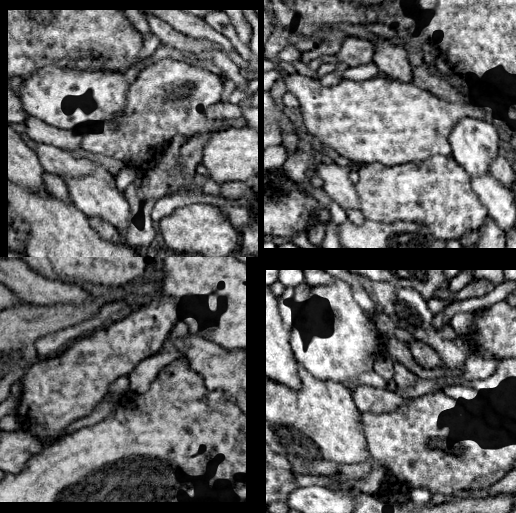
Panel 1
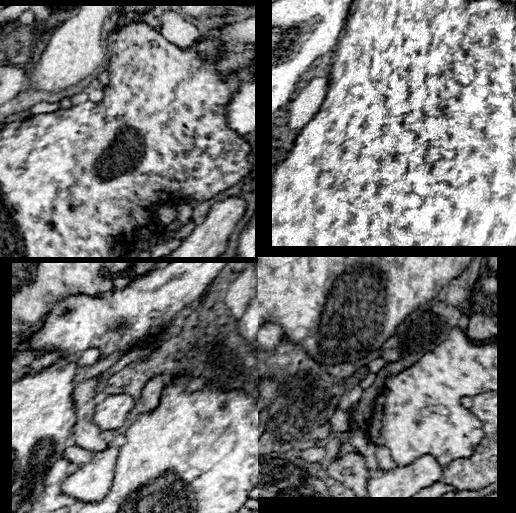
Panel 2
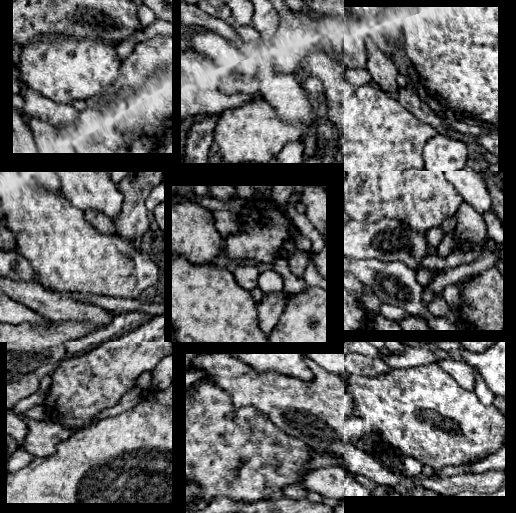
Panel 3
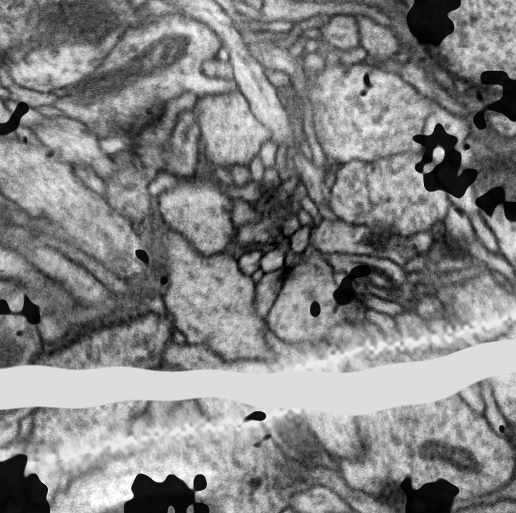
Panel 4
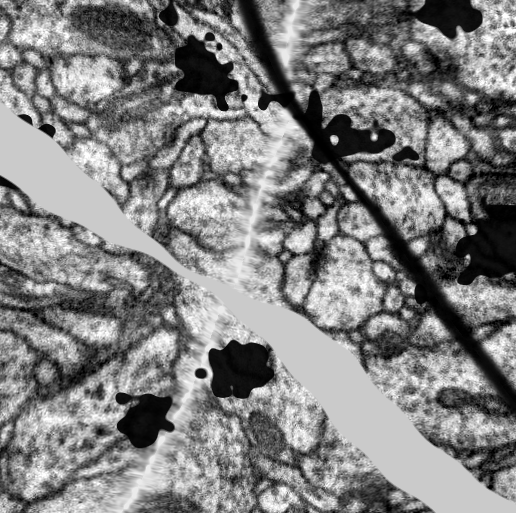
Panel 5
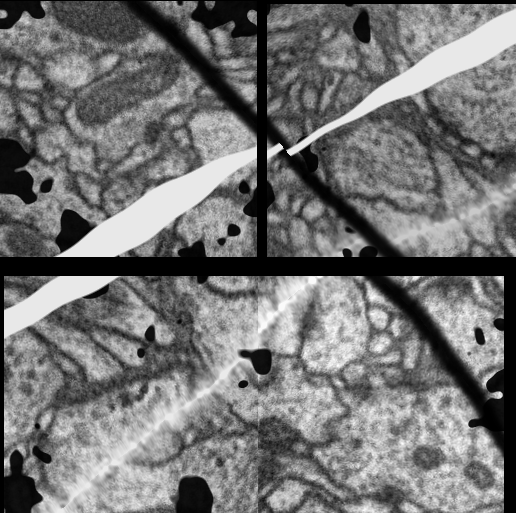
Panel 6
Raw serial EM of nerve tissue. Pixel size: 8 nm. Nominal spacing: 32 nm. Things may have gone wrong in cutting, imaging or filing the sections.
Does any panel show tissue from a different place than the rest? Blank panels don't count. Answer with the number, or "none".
2

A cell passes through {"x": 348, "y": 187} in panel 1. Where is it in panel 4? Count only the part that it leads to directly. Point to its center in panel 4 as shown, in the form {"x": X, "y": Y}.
{"x": 316, "y": 179}

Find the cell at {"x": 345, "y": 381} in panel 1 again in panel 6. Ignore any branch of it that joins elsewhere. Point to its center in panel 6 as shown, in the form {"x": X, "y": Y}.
{"x": 337, "y": 337}

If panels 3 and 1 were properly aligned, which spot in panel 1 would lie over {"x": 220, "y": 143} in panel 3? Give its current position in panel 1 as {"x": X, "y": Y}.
{"x": 206, "y": 164}

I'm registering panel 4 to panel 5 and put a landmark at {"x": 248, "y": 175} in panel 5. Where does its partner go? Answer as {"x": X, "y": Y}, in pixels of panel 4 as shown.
{"x": 240, "y": 173}

